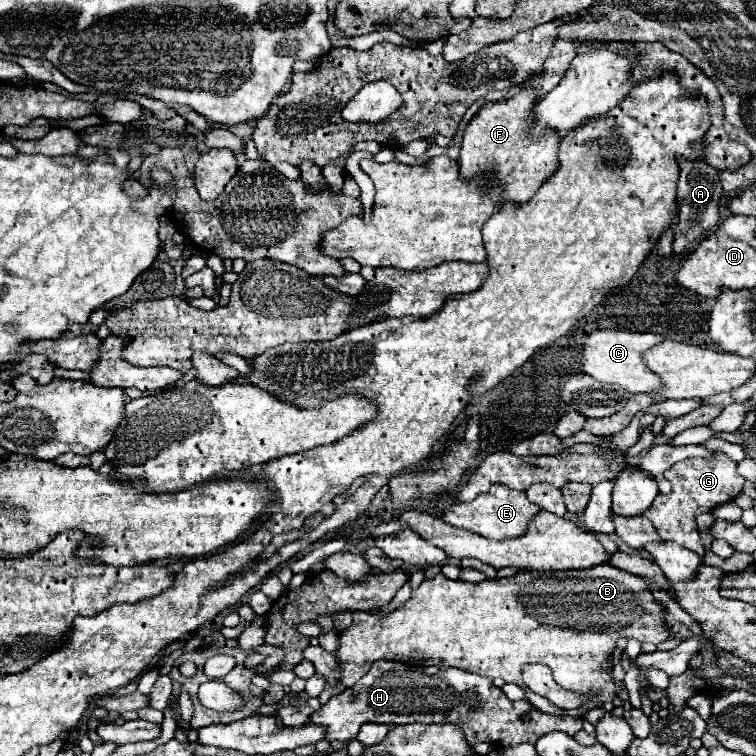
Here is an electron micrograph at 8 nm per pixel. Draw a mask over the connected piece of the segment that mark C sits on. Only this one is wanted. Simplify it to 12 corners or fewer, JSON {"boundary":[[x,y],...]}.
{"boundary":[[593,331],[583,371],[629,393],[655,393],[661,379],[643,353],[655,333]]}

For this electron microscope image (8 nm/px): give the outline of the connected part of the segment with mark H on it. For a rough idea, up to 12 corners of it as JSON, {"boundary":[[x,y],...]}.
{"boundary":[[381,659],[311,715],[363,723],[453,723],[469,743],[535,743],[581,717],[509,701],[455,667]]}

